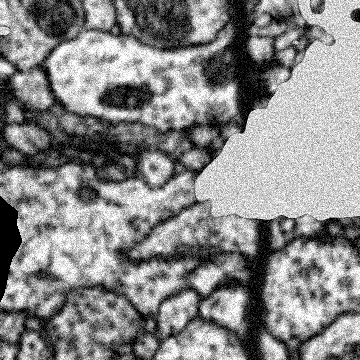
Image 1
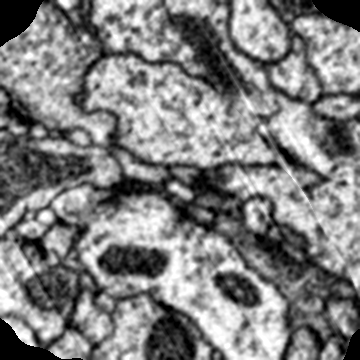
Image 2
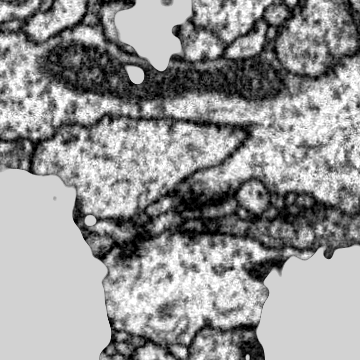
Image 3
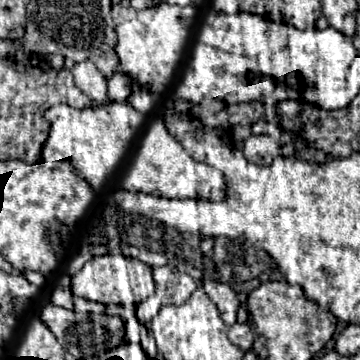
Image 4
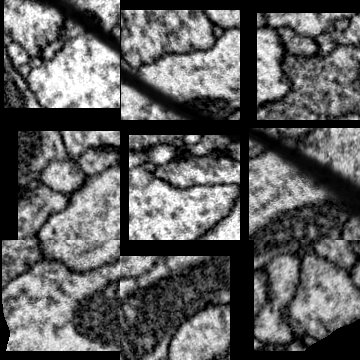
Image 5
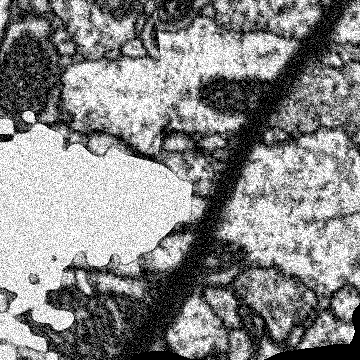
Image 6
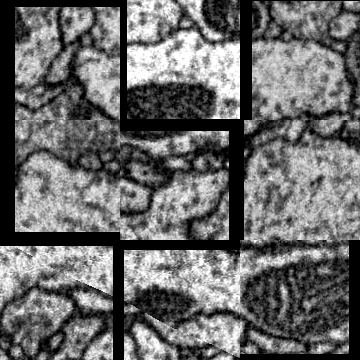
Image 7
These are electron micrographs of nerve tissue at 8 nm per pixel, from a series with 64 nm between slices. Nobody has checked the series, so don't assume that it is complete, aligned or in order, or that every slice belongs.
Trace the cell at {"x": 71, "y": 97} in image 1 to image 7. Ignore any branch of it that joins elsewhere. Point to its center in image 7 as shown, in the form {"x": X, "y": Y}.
{"x": 186, "y": 91}

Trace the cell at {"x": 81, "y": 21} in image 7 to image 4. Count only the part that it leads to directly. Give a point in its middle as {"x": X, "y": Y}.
{"x": 339, "y": 8}

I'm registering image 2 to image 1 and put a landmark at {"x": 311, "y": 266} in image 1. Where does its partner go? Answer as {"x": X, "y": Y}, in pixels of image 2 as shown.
{"x": 148, "y": 27}

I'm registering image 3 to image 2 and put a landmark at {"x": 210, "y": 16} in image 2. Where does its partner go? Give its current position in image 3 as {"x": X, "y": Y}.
{"x": 86, "y": 41}

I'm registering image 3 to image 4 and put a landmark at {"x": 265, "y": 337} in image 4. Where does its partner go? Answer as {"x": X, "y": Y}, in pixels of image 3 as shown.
{"x": 298, "y": 16}

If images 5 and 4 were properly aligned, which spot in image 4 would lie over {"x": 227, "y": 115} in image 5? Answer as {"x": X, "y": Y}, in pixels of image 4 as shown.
{"x": 291, "y": 94}

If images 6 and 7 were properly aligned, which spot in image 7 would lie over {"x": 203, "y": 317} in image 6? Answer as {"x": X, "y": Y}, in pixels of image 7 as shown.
{"x": 102, "y": 346}

